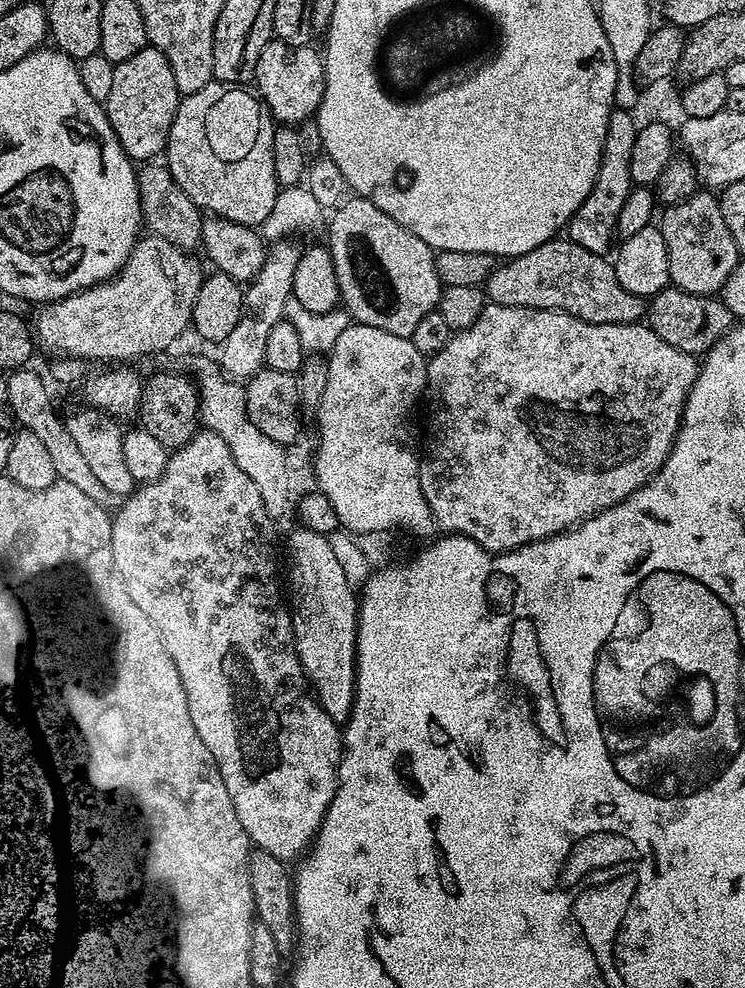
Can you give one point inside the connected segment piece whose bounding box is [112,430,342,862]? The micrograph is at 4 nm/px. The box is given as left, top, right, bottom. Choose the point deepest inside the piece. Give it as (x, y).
(196, 547)

